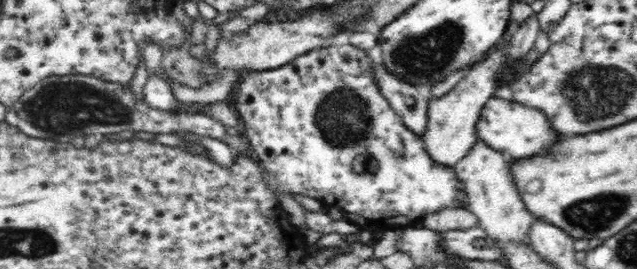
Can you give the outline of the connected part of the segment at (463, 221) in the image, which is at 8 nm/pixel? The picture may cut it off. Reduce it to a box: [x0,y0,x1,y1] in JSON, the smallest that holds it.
[424,208,479,232]

